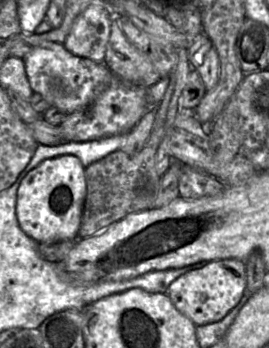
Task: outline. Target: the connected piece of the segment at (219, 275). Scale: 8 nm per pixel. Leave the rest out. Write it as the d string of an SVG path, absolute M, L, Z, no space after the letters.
M213 260L204 267L188 272L168 287L166 294L175 308L195 326L215 323L240 302L247 286L244 263L239 260Z

